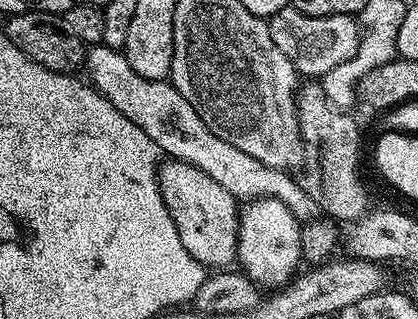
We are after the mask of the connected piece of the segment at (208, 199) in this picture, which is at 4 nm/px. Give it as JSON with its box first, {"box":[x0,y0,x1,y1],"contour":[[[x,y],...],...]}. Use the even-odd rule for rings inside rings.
{"box":[157,159,239,270],"contour":[[[166,159],[157,169],[157,185],[163,202],[179,230],[179,242],[187,254],[209,270],[225,270],[237,260],[237,231],[239,230],[239,201],[215,178],[203,174],[183,160]]]}

